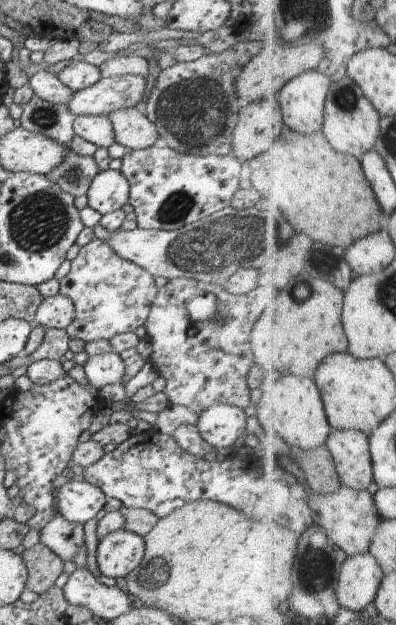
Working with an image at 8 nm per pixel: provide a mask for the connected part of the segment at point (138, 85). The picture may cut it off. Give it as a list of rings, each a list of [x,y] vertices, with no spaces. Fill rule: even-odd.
[[[140,75],[105,77],[90,88],[75,91],[66,104],[75,117],[107,115],[115,110],[136,107],[143,100],[145,90],[146,78]]]

